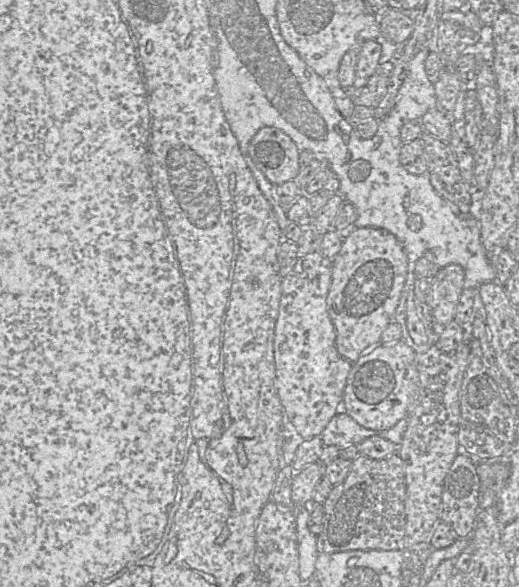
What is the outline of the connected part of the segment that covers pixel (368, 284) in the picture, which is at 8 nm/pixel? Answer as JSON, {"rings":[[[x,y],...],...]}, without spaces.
{"rings":[[[364,227],[354,229],[345,239],[338,255],[333,259],[332,283],[327,297],[327,309],[330,319],[336,330],[336,347],[338,352],[351,363],[356,363],[358,359],[368,352],[376,344],[382,343],[381,338],[387,327],[394,321],[395,311],[400,301],[401,293],[405,286],[408,271],[408,259],[401,242],[390,232],[385,229],[375,227]]]}

